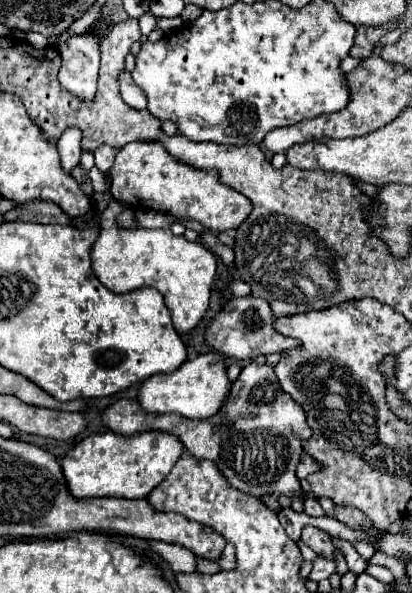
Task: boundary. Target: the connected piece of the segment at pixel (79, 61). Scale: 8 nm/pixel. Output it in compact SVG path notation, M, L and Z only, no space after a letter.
M96 31L72 35L66 43L58 45L62 69L60 83L74 95L92 101L96 93L96 79L100 67L100 41Z

